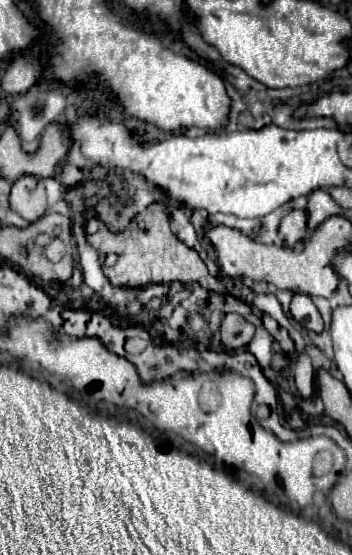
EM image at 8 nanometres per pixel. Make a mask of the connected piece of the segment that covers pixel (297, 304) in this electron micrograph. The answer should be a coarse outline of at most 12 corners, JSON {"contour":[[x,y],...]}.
{"contour":[[293,294],[291,316],[313,332],[323,330],[321,314],[305,294]]}

